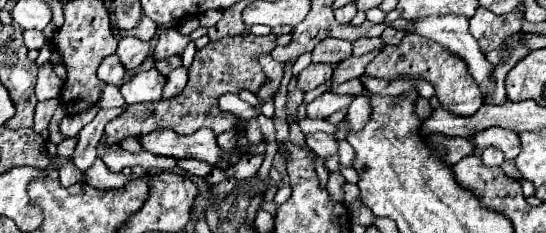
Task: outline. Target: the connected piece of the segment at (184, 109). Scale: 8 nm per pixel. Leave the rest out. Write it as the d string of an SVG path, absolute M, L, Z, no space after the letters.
M242 34L210 42L208 46L196 52L192 66L188 68L188 82L178 96L170 100L128 106L118 118L106 124L106 136L108 136L106 144L116 146L126 136L142 136L160 128L170 128L176 134L184 136L196 132L198 128L210 128L216 136L224 132L242 132L242 128L238 126L238 116L218 110L218 98L226 92L240 94L240 90L250 90L252 94L258 94L258 90L268 80L258 62L258 56L270 54L274 48L276 48L276 34L268 36Z

